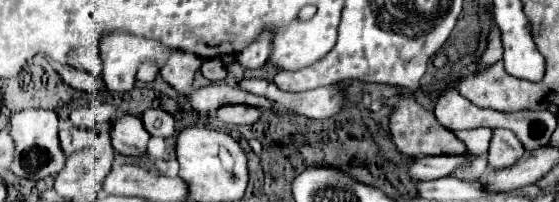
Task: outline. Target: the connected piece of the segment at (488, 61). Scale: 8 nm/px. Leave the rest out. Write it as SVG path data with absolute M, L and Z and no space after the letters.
M495 26L491 30L491 34L489 34L489 48L483 54L483 58L481 58L481 62L479 62L479 66L477 66L475 72L479 74L479 72L487 70L489 66L493 66L495 62L499 62L501 60L501 54L503 54L503 46L501 46L501 40L499 40L499 28Z

